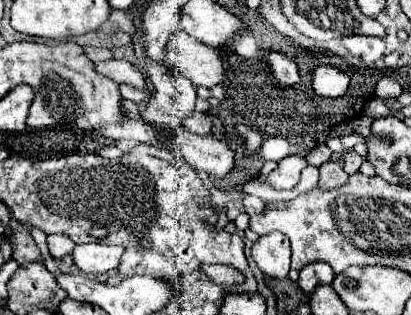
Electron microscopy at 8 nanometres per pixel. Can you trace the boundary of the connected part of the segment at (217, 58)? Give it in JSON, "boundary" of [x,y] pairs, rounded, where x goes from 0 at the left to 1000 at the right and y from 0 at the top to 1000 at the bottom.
{"boundary":[[[426,102],[406,152],[406,203],[460,248],[474,279],[518,279],[547,254],[533,152],[513,152],[450,102]]]}

